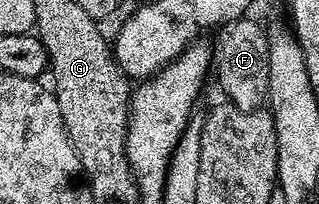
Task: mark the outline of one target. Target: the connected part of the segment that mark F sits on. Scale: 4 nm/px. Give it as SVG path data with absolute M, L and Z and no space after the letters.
M251 17L234 19L217 32L218 44L212 47L212 67L225 98L241 111L259 110L268 99L268 41L266 27Z

